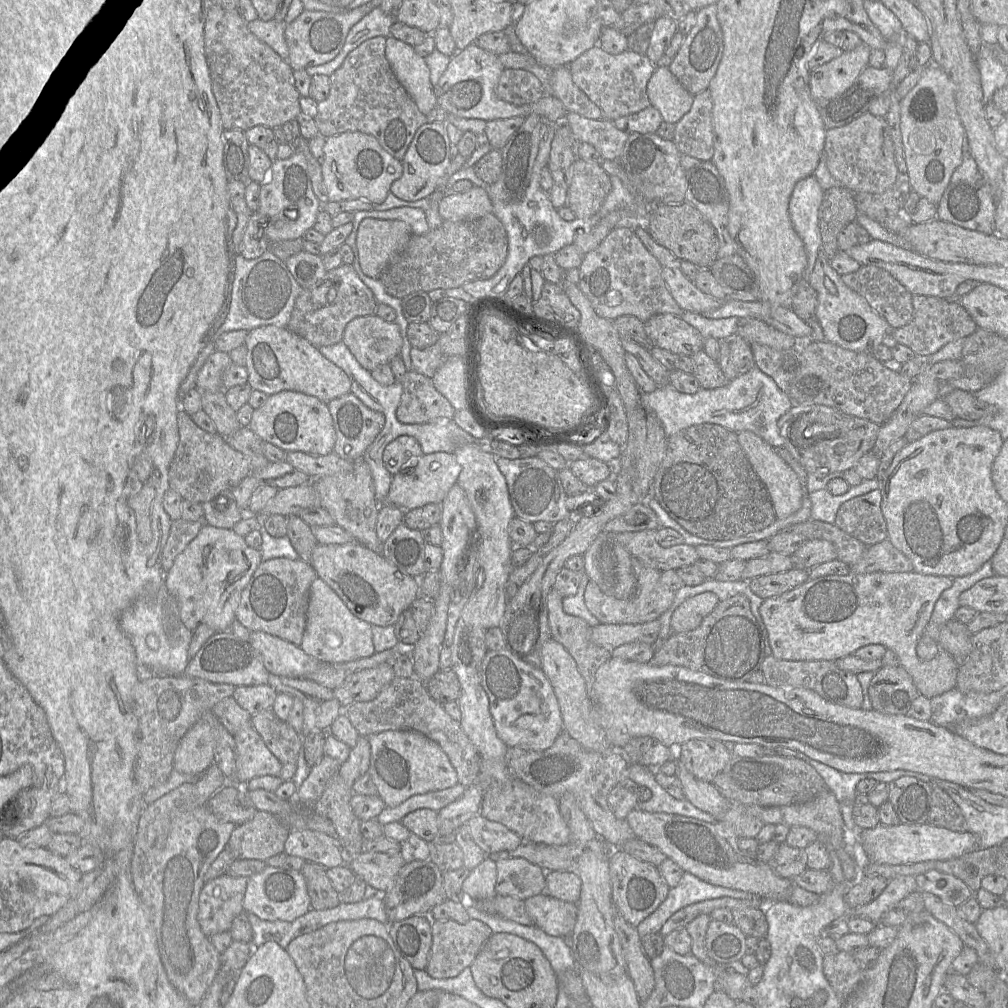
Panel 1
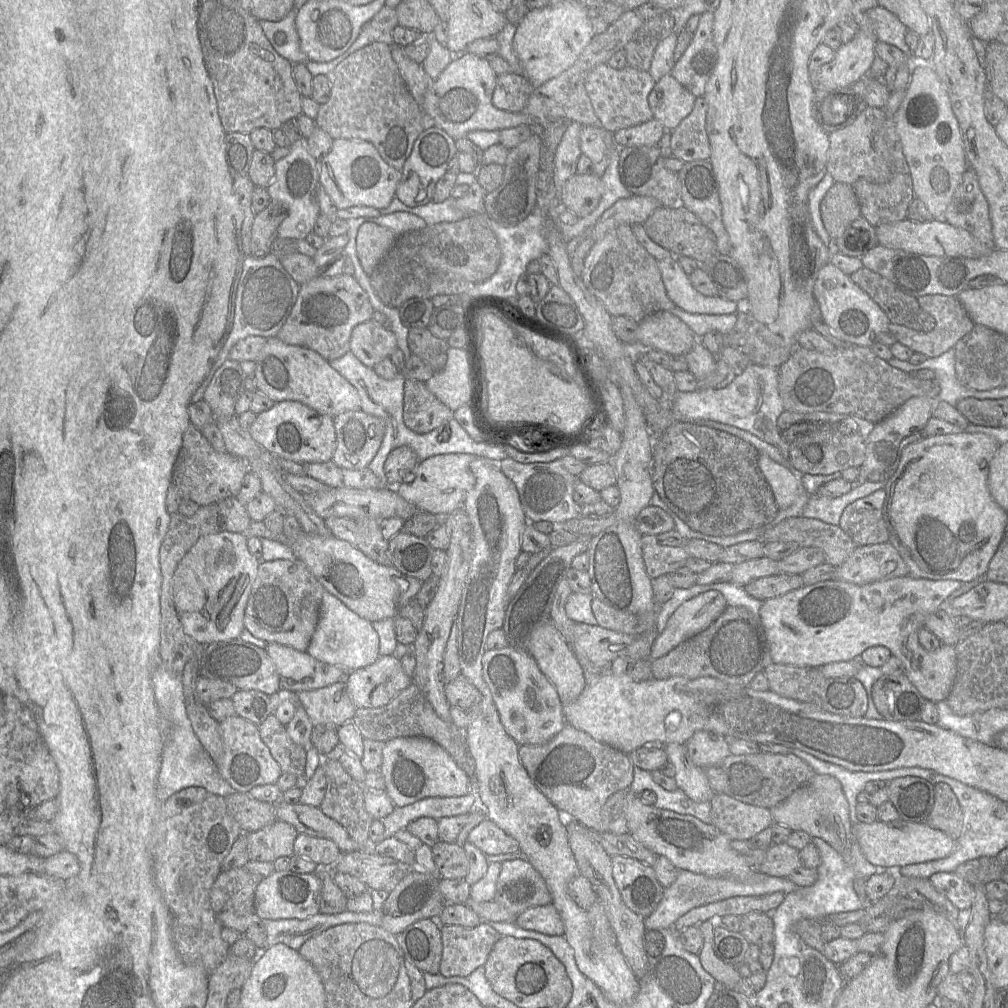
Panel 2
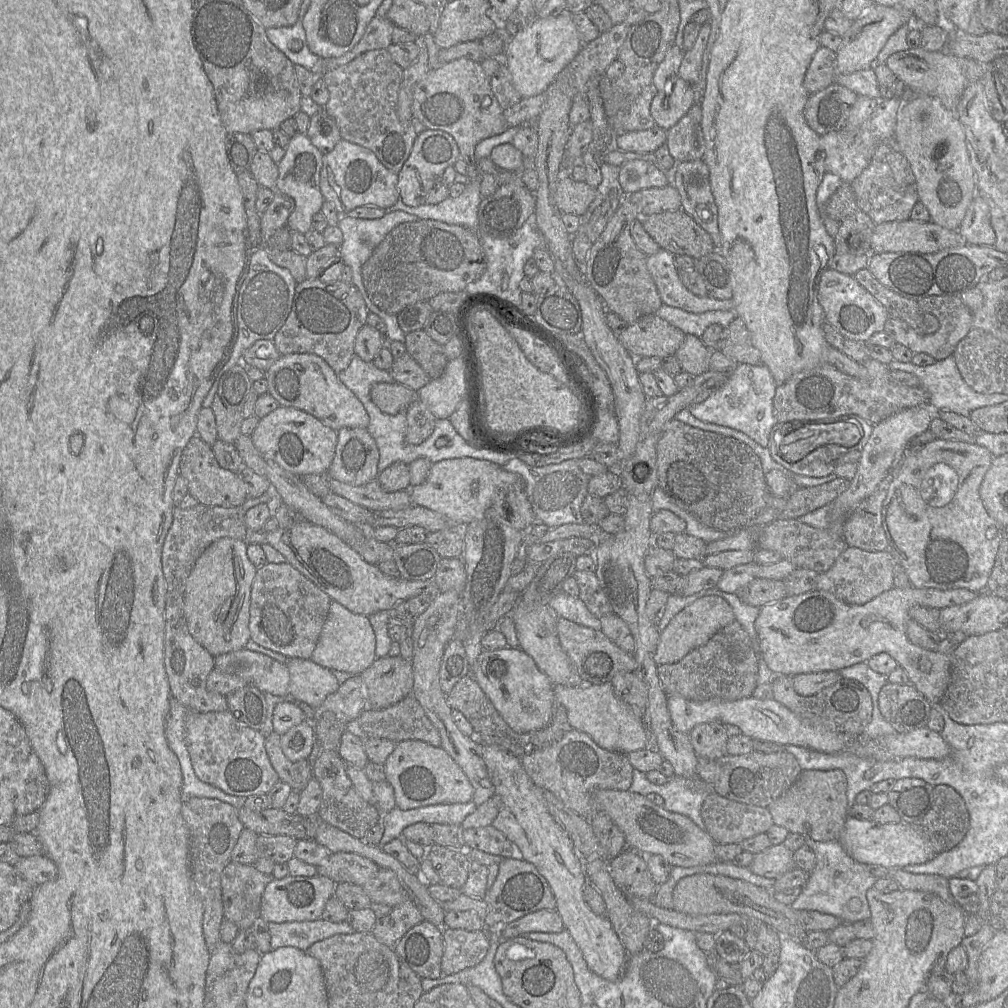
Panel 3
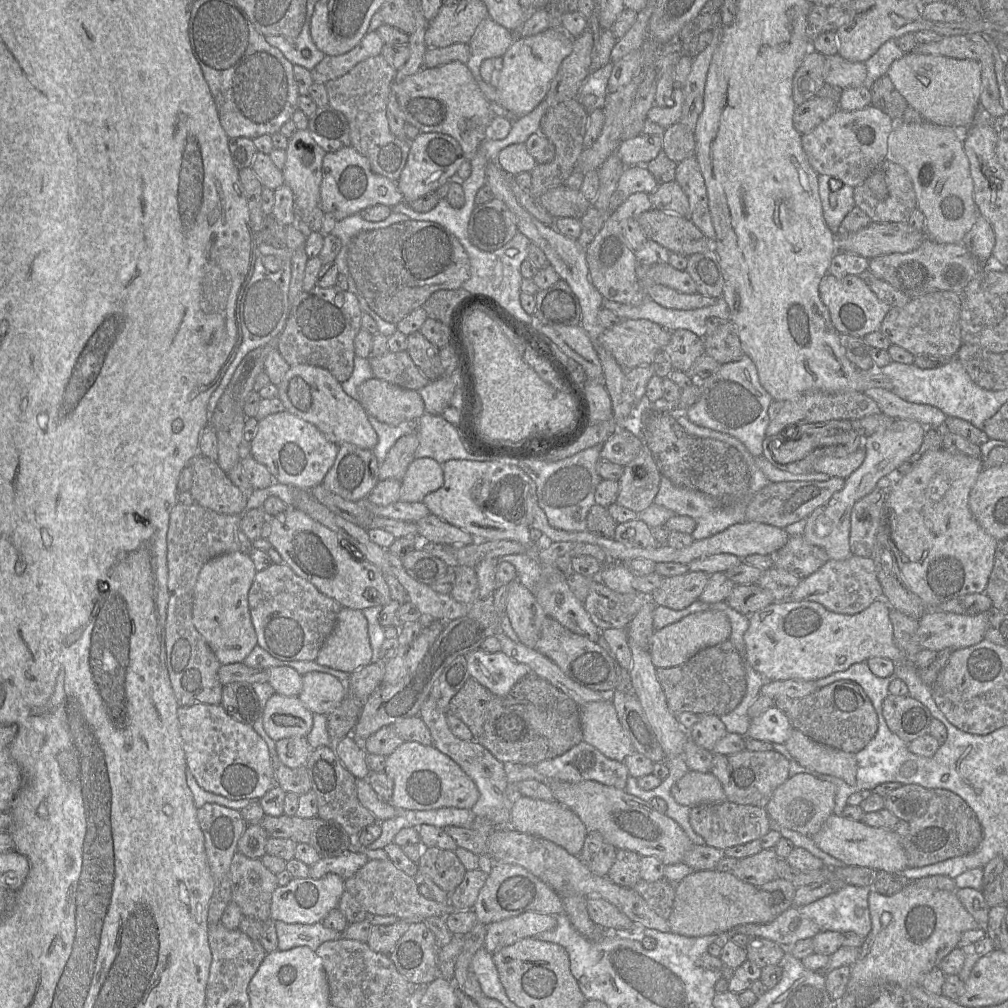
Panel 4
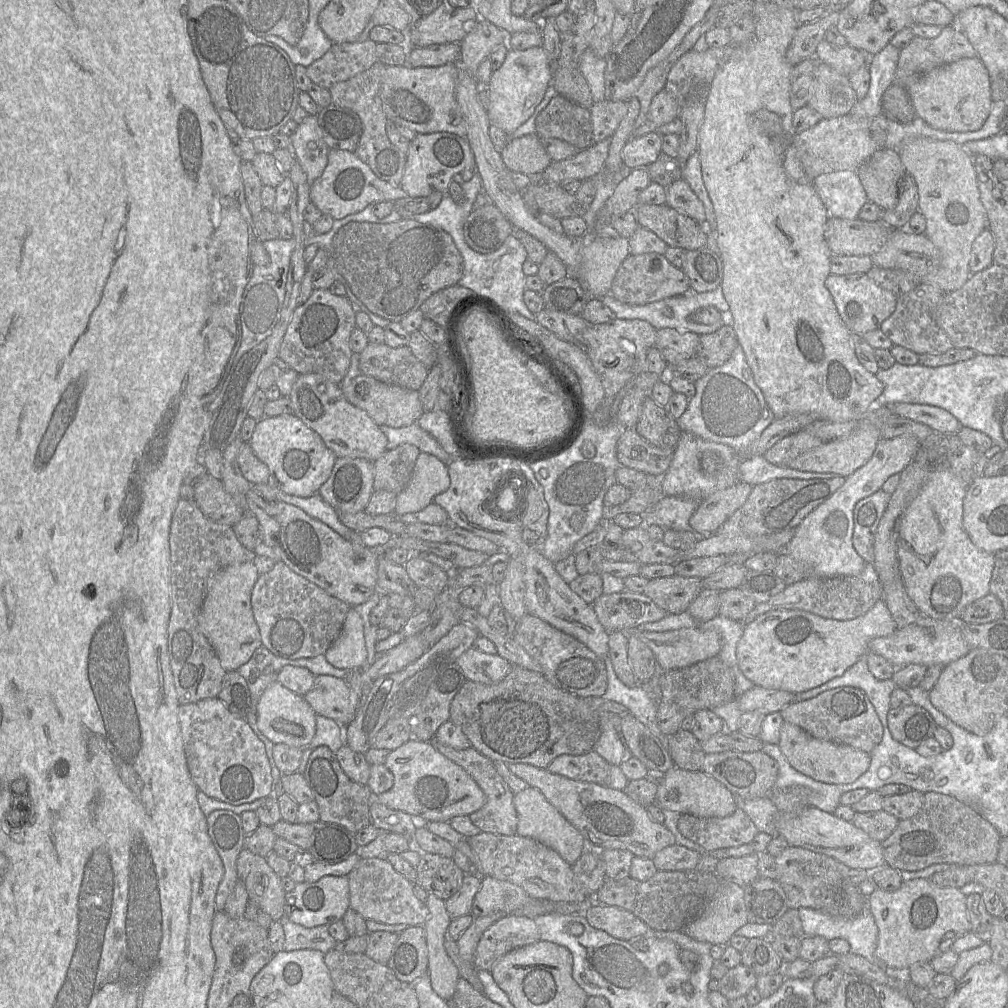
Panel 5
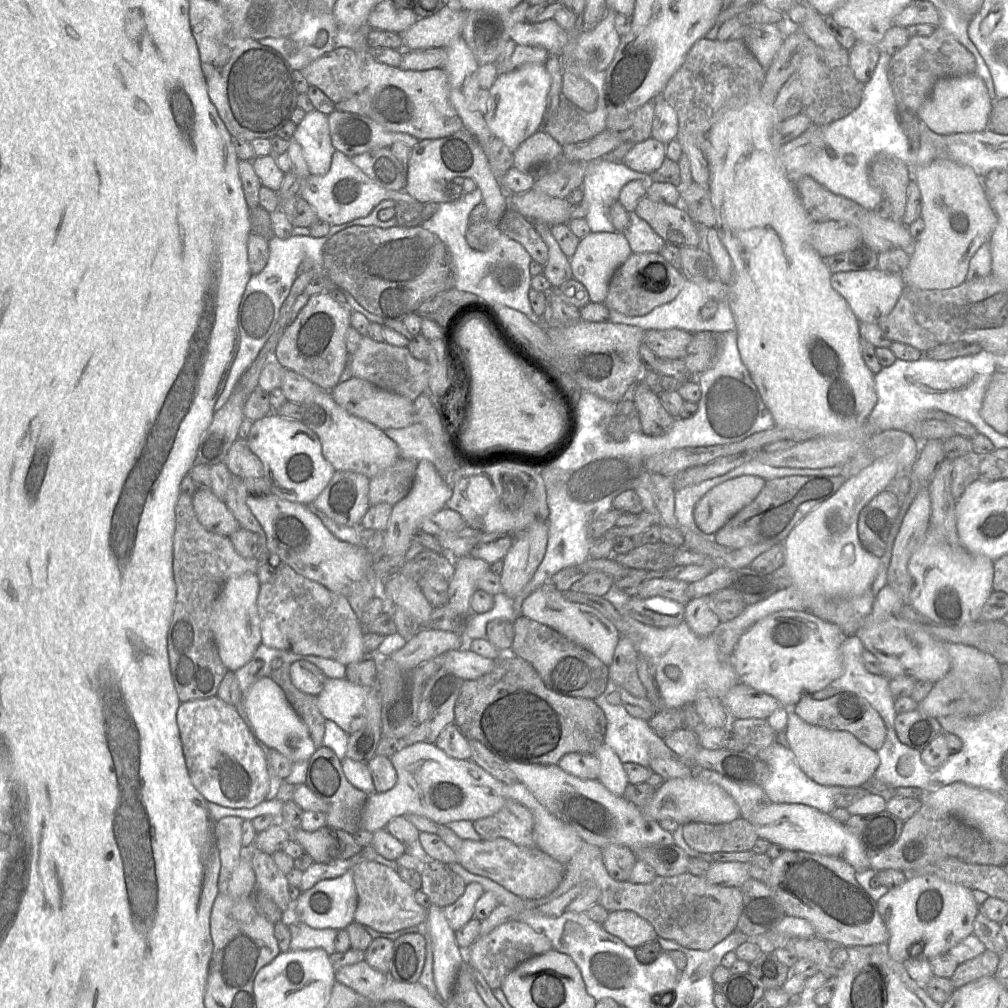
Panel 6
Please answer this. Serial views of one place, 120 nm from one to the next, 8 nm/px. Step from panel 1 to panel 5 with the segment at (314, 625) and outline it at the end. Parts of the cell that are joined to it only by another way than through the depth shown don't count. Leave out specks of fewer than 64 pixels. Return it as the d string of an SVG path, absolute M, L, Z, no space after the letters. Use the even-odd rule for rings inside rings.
M354 607L348 611L339 637L324 656L328 663L338 669L364 669L367 666L363 622Z

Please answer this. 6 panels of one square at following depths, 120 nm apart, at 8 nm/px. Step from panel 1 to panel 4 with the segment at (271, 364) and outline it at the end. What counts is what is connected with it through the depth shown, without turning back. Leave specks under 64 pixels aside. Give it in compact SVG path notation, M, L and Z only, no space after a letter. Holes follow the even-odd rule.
M306 364L290 366L277 389L277 397L285 409L316 426L330 442L338 446L350 443L369 450L377 444L378 436L366 411L357 400L344 392L341 383L328 370Z

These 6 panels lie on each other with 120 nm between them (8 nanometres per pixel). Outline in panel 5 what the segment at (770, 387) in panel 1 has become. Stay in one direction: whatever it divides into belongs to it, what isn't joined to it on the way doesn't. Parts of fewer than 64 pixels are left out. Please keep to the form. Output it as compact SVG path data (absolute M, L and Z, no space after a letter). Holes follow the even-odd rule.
M739 344L724 364L710 368L694 384L696 392L690 398L683 415L677 420L680 430L728 445L739 456L745 453L775 418L754 381L751 368Z

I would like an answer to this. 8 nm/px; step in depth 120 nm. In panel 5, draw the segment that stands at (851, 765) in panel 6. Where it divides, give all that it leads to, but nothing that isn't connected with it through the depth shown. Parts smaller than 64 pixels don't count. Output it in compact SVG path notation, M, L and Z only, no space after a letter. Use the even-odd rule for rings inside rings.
M784 721L778 745L790 765L812 779L828 784L850 784L862 776L870 766L870 755L851 746L811 736L799 726Z

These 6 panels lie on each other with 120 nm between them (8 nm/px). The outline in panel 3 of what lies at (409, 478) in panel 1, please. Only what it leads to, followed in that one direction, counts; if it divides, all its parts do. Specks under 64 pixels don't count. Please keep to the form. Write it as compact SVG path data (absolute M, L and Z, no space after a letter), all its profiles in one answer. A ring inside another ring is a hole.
M471 457L445 459L433 463L424 483L409 488L411 503L443 515L456 527L482 519L489 508L507 519L512 527L528 531L539 521L526 493L524 479L501 466Z

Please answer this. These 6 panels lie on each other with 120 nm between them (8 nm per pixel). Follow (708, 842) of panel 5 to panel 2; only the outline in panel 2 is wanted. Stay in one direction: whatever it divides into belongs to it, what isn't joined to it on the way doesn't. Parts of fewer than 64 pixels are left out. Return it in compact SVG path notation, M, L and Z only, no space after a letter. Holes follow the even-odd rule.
M715 793L711 801L711 824L731 840L749 840L774 824L768 808L743 803L724 793Z

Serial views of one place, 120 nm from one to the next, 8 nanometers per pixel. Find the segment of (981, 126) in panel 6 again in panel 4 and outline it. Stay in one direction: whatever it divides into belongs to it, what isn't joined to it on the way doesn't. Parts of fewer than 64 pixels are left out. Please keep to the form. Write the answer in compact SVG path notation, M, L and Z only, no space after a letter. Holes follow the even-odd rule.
M908 52L891 64L887 75L908 105L918 111L925 121L956 130L966 130L974 122L981 92L981 65L978 60Z

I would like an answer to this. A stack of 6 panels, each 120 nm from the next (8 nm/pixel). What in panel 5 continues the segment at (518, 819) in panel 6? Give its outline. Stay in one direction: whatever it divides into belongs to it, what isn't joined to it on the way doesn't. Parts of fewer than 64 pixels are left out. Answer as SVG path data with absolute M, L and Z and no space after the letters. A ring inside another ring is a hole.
M435 736L428 742L431 742L441 754L466 770L483 790L486 802L481 809L469 815L472 823L482 832L509 836L515 835L518 825L518 815L513 803L514 793L498 774L493 762L472 747L457 750L440 743Z

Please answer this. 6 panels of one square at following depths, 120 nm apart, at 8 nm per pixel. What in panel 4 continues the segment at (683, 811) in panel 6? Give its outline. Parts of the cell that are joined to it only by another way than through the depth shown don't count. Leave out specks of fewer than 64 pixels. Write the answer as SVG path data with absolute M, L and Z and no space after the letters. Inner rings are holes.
M689 770L674 783L671 794L677 803L690 807L727 800L722 784L710 772Z

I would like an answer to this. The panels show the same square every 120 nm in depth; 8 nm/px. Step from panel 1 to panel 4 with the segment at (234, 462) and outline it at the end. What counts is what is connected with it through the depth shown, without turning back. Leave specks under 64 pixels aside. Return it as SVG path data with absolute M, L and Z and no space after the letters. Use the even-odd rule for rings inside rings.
M198 454L191 460L188 467L192 470L190 492L198 505L227 515L242 515L246 511L248 497L232 483L216 461Z

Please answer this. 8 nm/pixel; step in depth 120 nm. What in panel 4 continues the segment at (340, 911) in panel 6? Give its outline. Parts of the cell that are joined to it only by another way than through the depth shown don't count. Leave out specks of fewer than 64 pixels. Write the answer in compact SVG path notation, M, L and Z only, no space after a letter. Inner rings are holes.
M329 873L319 879L311 877L292 878L288 884L279 885L274 890L270 918L274 921L283 921L285 923L314 924L322 922L332 909L338 907L344 891L345 880L334 873Z

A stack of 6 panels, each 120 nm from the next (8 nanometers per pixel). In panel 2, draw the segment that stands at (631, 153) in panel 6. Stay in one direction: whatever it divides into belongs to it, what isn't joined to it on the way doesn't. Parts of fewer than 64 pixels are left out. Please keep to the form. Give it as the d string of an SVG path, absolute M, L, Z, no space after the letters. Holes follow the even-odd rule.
M653 118L642 124L614 132L614 141L620 148L632 146L655 146L665 132L663 124Z

